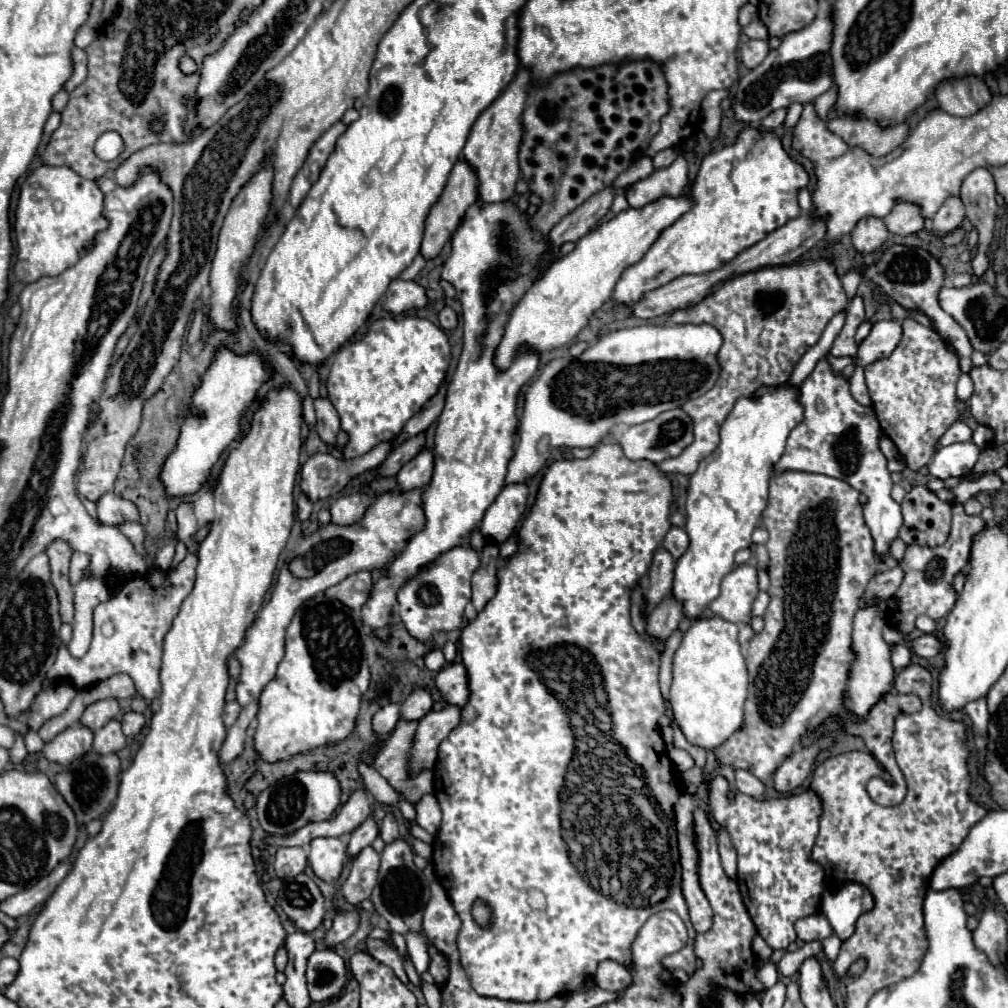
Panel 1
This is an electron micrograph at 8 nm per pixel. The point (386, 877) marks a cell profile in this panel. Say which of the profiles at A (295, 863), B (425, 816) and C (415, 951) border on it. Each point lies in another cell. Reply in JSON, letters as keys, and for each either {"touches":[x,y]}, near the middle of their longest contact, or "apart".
{"A":"apart","B":"apart","C":{"touches":[414,932]}}

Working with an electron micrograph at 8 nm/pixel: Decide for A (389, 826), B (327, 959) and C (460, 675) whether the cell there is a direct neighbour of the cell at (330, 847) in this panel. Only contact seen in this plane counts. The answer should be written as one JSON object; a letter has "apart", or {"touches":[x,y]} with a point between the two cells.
{"A":"apart","B":"apart","C":"apart"}

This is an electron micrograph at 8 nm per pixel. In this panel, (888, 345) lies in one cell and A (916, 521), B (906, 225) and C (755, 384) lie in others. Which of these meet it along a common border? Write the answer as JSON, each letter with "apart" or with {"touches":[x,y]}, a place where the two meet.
{"A":"apart","B":"apart","C":{"touches":[856,351]}}

